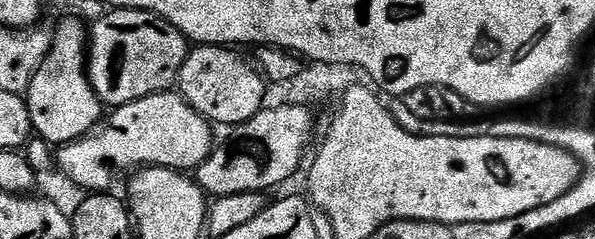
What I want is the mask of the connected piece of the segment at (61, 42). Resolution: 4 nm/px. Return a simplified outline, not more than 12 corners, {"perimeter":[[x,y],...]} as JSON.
{"perimeter":[[68,18],[26,93],[32,129],[67,144],[106,107],[90,34]]}

